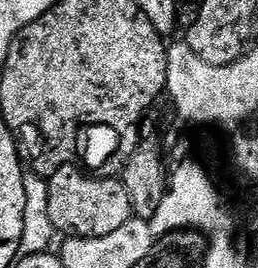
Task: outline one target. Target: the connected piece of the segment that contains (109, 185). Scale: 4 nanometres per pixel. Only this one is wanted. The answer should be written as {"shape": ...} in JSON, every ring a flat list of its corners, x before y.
{"shape":[[63,164,48,181,49,219,54,229,67,238,100,238,117,232,133,215,125,184,118,177,103,178,84,172,78,165]]}

